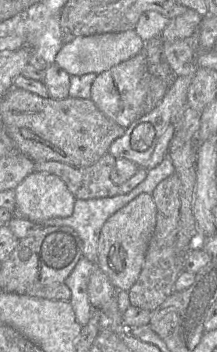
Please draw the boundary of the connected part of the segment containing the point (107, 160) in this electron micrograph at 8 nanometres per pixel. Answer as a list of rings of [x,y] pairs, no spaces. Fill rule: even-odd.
[[[104,154],[88,167],[74,167],[59,161],[35,162],[35,171],[60,177],[76,199],[112,197],[119,194],[119,186],[111,180],[116,158]]]

